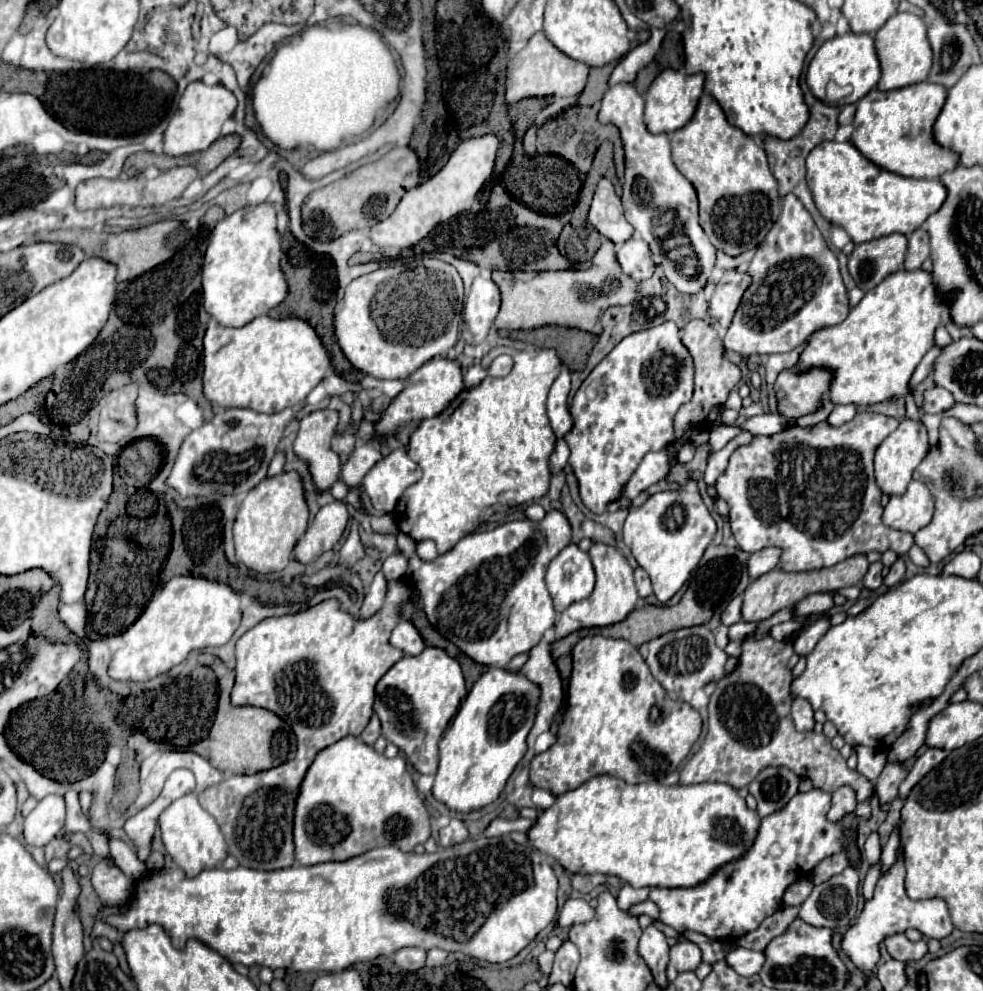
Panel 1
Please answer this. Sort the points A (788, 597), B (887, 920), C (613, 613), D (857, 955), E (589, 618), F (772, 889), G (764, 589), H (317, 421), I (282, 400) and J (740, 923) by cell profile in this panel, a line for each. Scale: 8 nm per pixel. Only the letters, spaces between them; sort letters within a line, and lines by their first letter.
A G
B D
C E
F J
H
I

